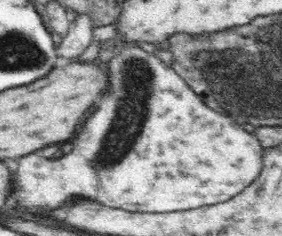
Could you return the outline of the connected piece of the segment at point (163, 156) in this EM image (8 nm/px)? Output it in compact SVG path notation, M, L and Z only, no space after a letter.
M122 45L120 51L106 63L110 69L110 93L102 97L98 103L98 109L84 121L80 133L72 139L72 153L64 155L62 159L48 161L48 159L38 159L38 155L26 155L18 159L18 189L17 198L22 203L24 210L54 210L55 207L63 205L66 198L80 194L82 197L93 198L98 204L109 206L111 209L130 209L132 213L170 213L170 211L182 211L182 209L198 209L202 205L216 205L218 201L226 201L226 197L234 197L238 189L246 189L254 177L258 177L258 169L262 169L262 144L256 134L248 132L242 124L239 124L234 118L220 115L220 112L213 110L192 90L178 72L162 58L138 47L138 45Z

